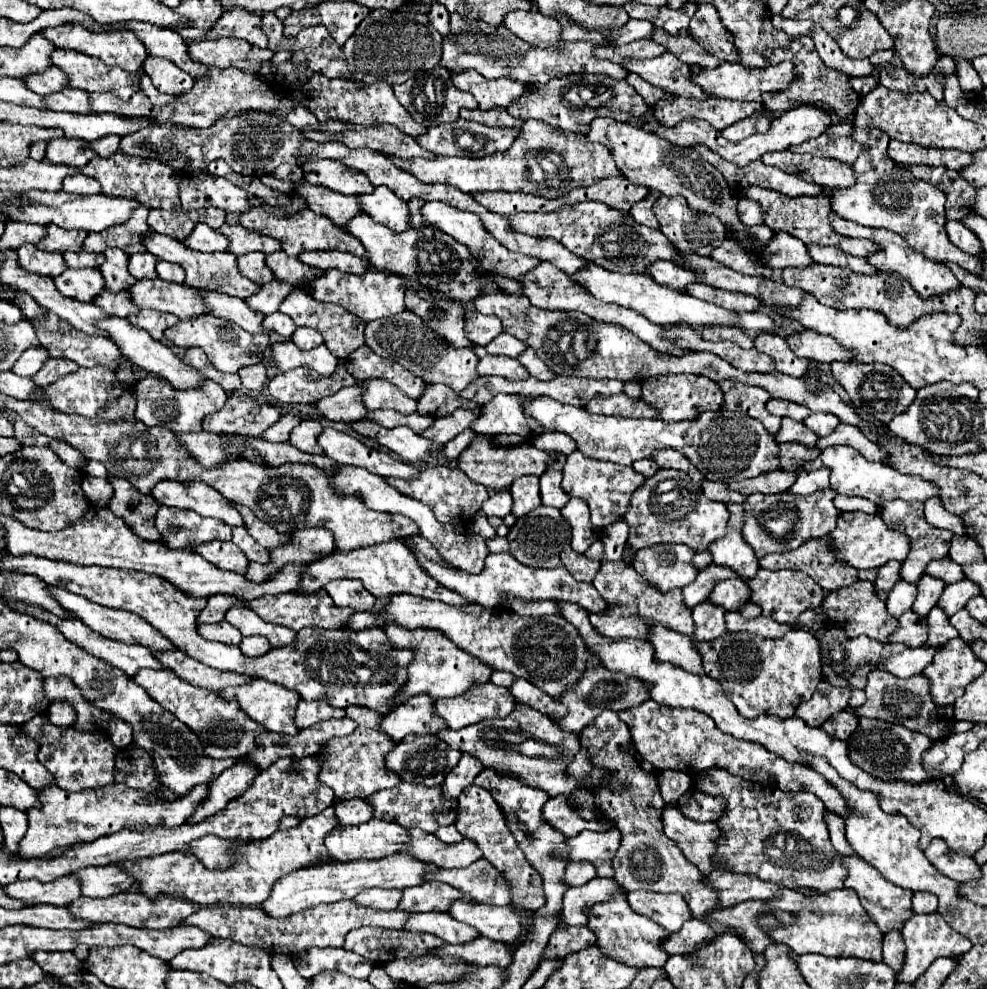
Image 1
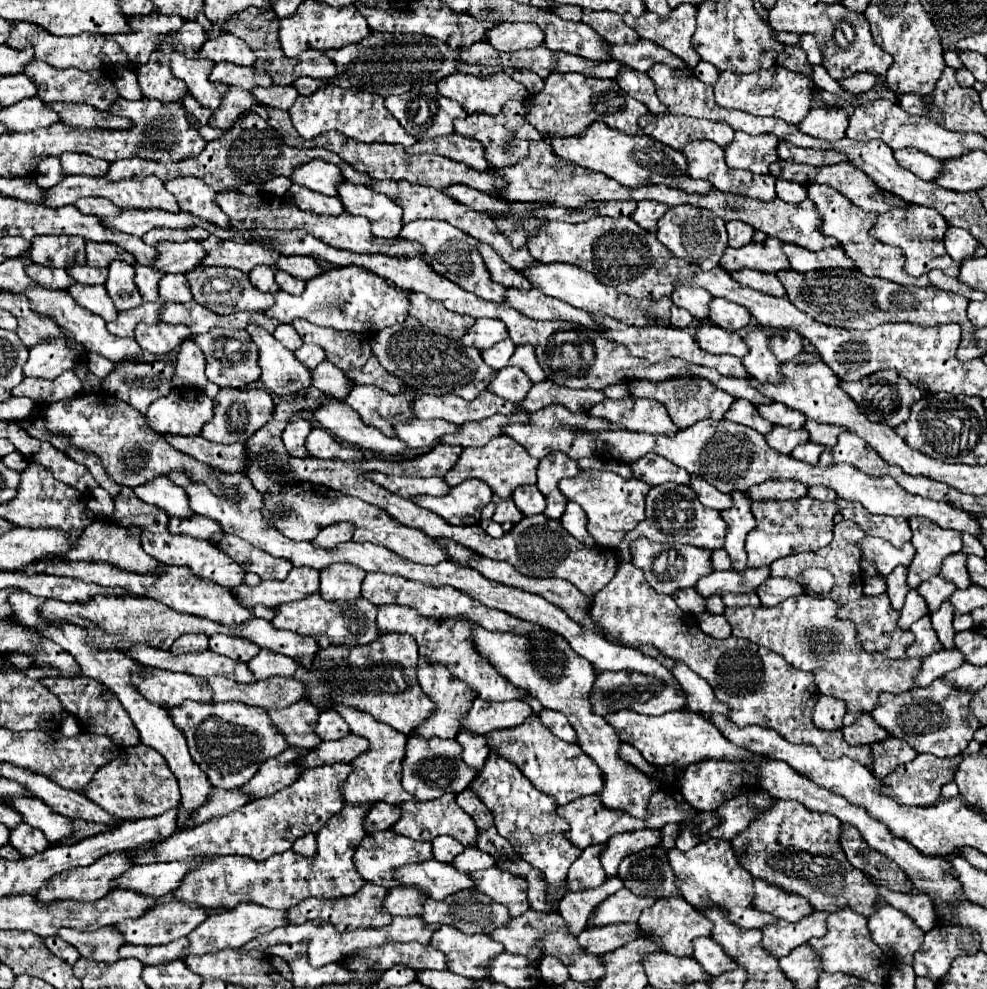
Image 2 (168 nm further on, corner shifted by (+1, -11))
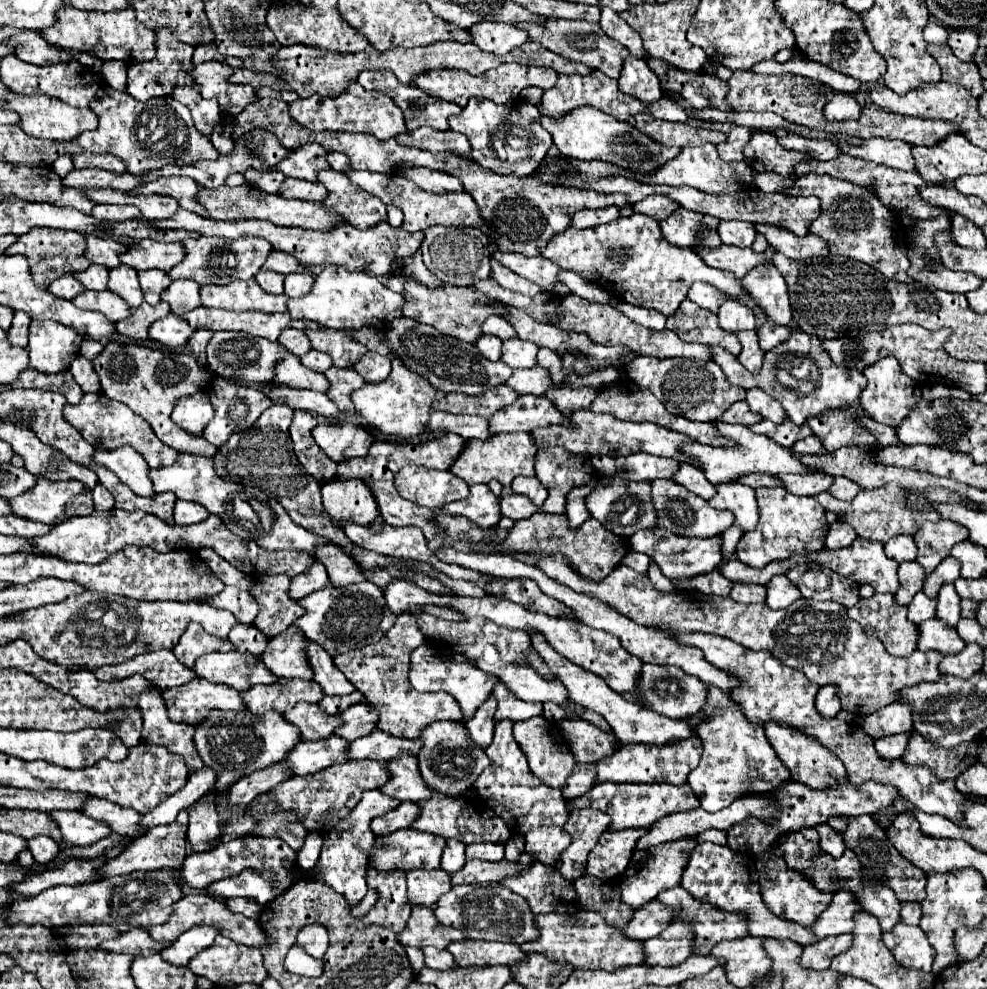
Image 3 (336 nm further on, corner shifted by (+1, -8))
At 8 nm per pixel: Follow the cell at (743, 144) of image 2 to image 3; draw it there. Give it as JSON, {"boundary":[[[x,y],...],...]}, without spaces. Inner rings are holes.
{"boundary":[[[756,131],[756,133],[752,133],[750,141],[744,147],[744,161],[758,173],[774,171],[784,177],[794,175],[794,165],[798,161],[808,161],[808,159],[810,157],[806,157],[804,153],[788,151],[788,149],[780,147],[774,133]]]}

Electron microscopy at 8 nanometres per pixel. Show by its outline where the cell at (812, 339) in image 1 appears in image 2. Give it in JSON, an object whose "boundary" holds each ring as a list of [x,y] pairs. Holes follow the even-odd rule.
{"boundary":[[[786,330],[786,332],[770,332],[770,350],[774,352],[774,356],[780,362],[788,362],[792,358],[796,358],[802,350],[802,336],[794,330]]]}

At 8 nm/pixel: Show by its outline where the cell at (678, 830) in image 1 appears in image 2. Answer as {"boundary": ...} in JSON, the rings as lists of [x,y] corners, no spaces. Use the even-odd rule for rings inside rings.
{"boundary":[[[710,838],[708,842],[700,842],[696,848],[688,852],[680,852],[678,848],[668,850],[668,860],[672,866],[672,872],[678,880],[678,890],[682,892],[682,898],[688,900],[694,908],[710,908],[710,904],[718,904],[718,908],[726,908],[730,916],[726,916],[732,924],[738,924],[738,928],[766,928],[766,924],[776,924],[778,918],[764,914],[754,908],[754,878],[750,872],[738,864],[738,858],[734,856],[734,850],[728,840],[716,840]]]}

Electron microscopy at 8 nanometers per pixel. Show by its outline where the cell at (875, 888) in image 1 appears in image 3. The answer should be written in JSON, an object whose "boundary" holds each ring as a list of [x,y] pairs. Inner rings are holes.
{"boundary":[[[896,923],[892,931],[882,931],[882,941],[902,967],[930,973],[936,951],[920,927]]]}

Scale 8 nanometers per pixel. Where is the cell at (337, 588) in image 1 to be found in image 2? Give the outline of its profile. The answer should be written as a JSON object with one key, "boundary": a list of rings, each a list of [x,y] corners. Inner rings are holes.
{"boundary":[[[332,564],[322,570],[320,596],[324,600],[356,600],[360,596],[364,570],[350,564]]]}

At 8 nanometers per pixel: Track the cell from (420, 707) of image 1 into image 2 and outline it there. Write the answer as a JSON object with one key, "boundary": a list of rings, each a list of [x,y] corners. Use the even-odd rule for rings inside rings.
{"boundary":[[[418,658],[418,682],[420,682],[420,688],[436,702],[436,710],[432,712],[432,716],[416,730],[416,734],[422,734],[426,738],[432,738],[432,736],[438,736],[438,738],[456,738],[456,734],[460,732],[460,720],[462,720],[462,714],[466,716],[466,710],[470,710],[470,704],[472,700],[476,698],[474,696],[474,690],[466,684],[466,682],[460,682],[458,678],[454,678],[446,666],[442,664],[434,664],[426,658]]]}

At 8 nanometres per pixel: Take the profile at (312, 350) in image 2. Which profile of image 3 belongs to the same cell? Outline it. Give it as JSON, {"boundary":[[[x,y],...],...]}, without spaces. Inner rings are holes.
{"boundary":[[[310,349],[306,355],[300,357],[300,361],[312,369],[312,371],[318,371],[318,373],[324,373],[328,367],[332,367],[332,359],[328,353],[324,351],[316,351],[316,349]]]}

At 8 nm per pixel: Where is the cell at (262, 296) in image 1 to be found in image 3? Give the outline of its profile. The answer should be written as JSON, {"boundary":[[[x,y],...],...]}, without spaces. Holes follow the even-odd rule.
{"boundary":[[[330,265],[322,273],[318,273],[314,277],[314,287],[310,289],[310,293],[306,293],[300,299],[288,299],[288,313],[292,319],[310,319],[330,329],[360,329],[362,325],[386,329],[386,325],[390,325],[392,319],[402,317],[402,307],[404,307],[404,297],[390,291],[376,275],[368,271],[348,271],[346,267],[338,267],[338,265]]]}

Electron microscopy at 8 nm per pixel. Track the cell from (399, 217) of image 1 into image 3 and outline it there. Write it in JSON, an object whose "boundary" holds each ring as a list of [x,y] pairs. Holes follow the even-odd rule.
{"boundary":[[[326,169],[318,173],[318,179],[330,193],[324,205],[336,213],[342,213],[350,225],[358,229],[370,229],[380,221],[386,221],[386,205],[350,183],[344,173]]]}

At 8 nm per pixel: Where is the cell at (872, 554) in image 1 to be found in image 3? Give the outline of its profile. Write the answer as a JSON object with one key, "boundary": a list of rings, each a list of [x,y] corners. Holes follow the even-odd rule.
{"boundary":[[[898,535],[892,537],[886,545],[884,545],[886,557],[902,563],[902,561],[914,561],[916,559],[916,543],[910,535]]]}

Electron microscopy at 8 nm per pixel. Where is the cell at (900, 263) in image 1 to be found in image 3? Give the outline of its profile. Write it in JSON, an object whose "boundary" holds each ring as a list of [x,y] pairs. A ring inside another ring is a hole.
{"boundary":[[[810,173],[808,177],[796,179],[790,195],[816,195],[822,201],[822,215],[812,223],[810,233],[822,237],[834,255],[862,261],[878,269],[888,279],[910,281],[910,277],[906,275],[910,261],[906,257],[906,245],[902,243],[902,235],[896,227],[896,219],[890,209],[886,209],[886,205],[882,205],[874,197],[874,193],[866,193],[866,189],[850,185],[850,181]]]}

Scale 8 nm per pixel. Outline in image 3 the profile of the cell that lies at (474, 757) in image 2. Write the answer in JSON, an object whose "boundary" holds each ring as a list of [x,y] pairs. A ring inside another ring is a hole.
{"boundary":[[[494,697],[486,699],[480,705],[478,713],[470,721],[466,721],[464,727],[468,729],[472,743],[480,749],[486,749],[494,735]]]}

